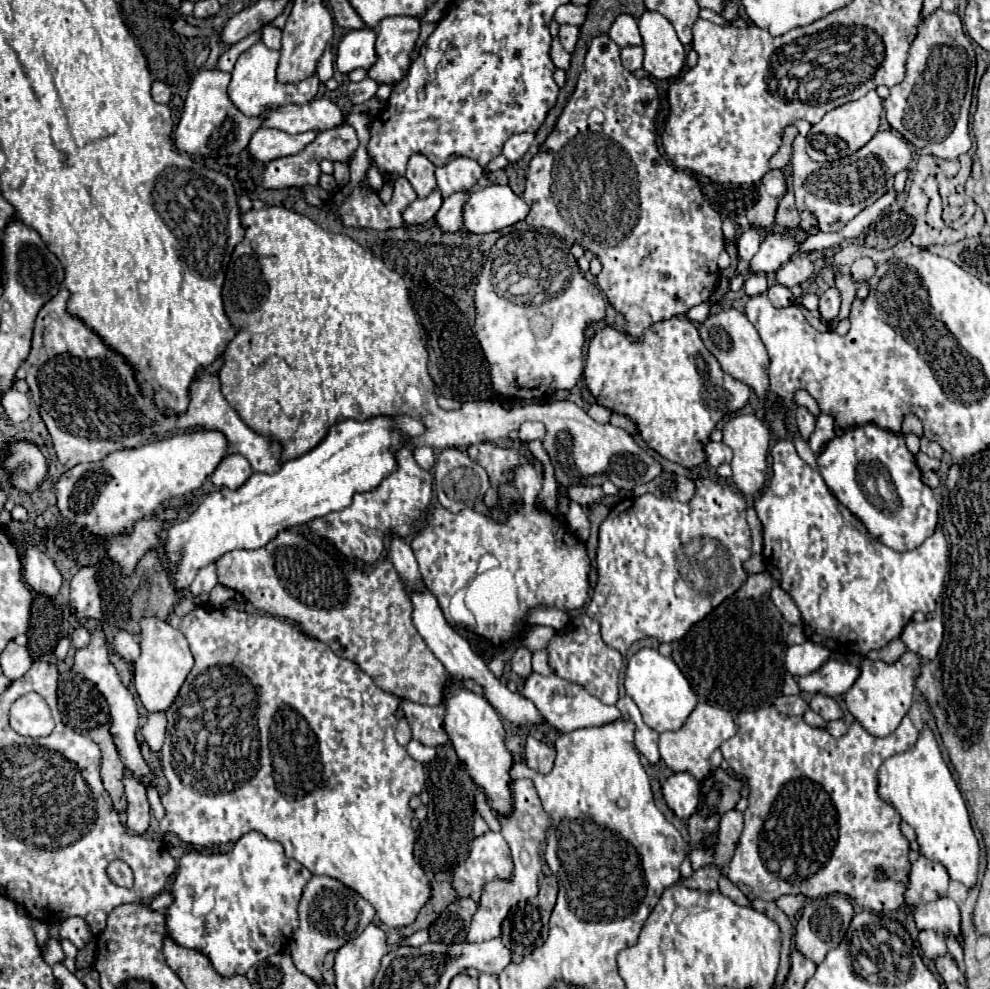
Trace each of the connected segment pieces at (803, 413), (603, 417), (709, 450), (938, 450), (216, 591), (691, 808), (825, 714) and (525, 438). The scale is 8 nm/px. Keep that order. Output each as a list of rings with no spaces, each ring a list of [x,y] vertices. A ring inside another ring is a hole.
[[[798,406],[796,408],[796,426],[798,426],[798,432],[800,432],[800,436],[808,442],[808,438],[810,438],[810,434],[814,432],[814,426],[816,426],[816,420],[814,420],[814,416],[806,410],[806,408],[802,408],[802,406]]]
[[[592,404],[590,408],[588,408],[588,414],[596,420],[596,422],[600,422],[600,424],[608,424],[610,422],[610,410],[608,408],[604,408],[604,406],[600,406],[600,404]]]
[[[708,442],[706,444],[706,454],[708,454],[708,464],[718,468],[724,462],[732,460],[732,450],[724,442]]]
[[[922,438],[922,446],[920,446],[920,450],[922,450],[924,454],[932,456],[932,458],[942,458],[942,454],[944,454],[942,446],[936,444],[936,442],[930,442],[928,438]]]
[[[218,584],[218,586],[212,588],[212,592],[210,592],[210,600],[208,600],[208,602],[210,602],[210,606],[218,608],[218,606],[222,606],[226,600],[230,600],[234,594],[236,594],[234,590],[228,590],[226,586],[220,586],[220,584]]]
[[[678,772],[672,774],[664,784],[662,784],[662,794],[666,804],[674,810],[674,814],[682,820],[692,816],[700,804],[700,792],[698,792],[698,782],[692,774],[688,772]]]
[[[816,694],[812,700],[808,700],[810,708],[820,714],[824,720],[842,720],[844,714],[842,714],[842,708],[838,706],[838,702],[830,696],[824,696],[824,694]]]
[[[524,422],[518,432],[520,432],[520,442],[530,442],[538,438],[544,440],[544,434],[546,434],[542,422]]]

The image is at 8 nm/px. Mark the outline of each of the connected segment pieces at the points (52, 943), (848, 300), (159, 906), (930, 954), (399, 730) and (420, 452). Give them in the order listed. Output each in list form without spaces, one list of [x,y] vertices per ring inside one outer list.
[[[50,938],[48,940],[48,946],[46,946],[46,950],[44,950],[44,960],[52,966],[52,964],[56,964],[56,962],[62,962],[64,960],[64,952],[62,952],[62,946],[60,946],[60,942],[58,940],[54,940],[54,938]]]
[[[838,272],[835,275],[835,287],[840,292],[841,296],[841,309],[838,316],[831,321],[833,325],[837,325],[839,321],[848,318],[851,310],[851,304],[854,301],[856,291],[857,291],[857,284],[854,282],[850,273],[845,272],[841,273]]]
[[[164,890],[162,894],[158,894],[158,896],[148,904],[148,908],[150,908],[150,910],[158,910],[158,912],[160,912],[160,910],[164,910],[164,908],[166,908],[166,906],[170,906],[170,904],[172,904],[172,894],[170,894],[168,890]]]
[[[922,930],[918,934],[918,942],[920,942],[920,948],[922,948],[924,956],[930,958],[930,960],[936,960],[938,956],[944,956],[948,952],[944,936],[940,936],[940,934],[932,932],[932,930]]]
[[[402,718],[402,720],[398,722],[398,726],[396,726],[396,740],[398,740],[398,744],[406,746],[406,744],[410,742],[410,738],[412,738],[410,724],[408,724],[408,720],[406,720],[406,718]]]
[[[414,448],[414,458],[416,458],[416,462],[424,468],[424,470],[430,470],[432,466],[434,466],[434,462],[436,462],[436,458],[434,458],[434,450],[432,448]]]

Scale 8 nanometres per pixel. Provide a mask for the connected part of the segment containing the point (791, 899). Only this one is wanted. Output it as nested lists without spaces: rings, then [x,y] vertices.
[[[796,894],[796,896],[780,896],[776,900],[776,906],[780,910],[784,910],[790,918],[796,918],[796,914],[802,910],[804,902],[806,902],[806,898],[802,894]]]

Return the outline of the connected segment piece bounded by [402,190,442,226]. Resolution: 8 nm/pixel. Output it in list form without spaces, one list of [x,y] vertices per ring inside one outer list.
[[[434,190],[434,192],[432,192],[430,196],[426,196],[426,198],[416,198],[416,200],[404,210],[402,218],[404,218],[404,222],[406,222],[408,226],[426,224],[428,220],[434,218],[434,214],[438,212],[440,204],[442,204],[442,196],[440,196],[438,190]]]

